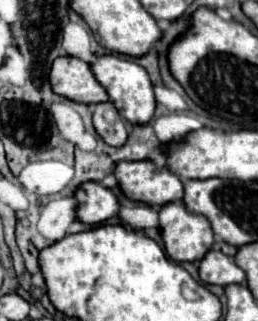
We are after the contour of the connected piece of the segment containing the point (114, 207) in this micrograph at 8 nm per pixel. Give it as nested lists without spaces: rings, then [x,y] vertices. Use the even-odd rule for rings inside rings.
[[[84,182],[76,190],[76,200],[78,200],[78,220],[90,226],[116,218],[120,212],[120,202],[116,194],[98,182]]]

